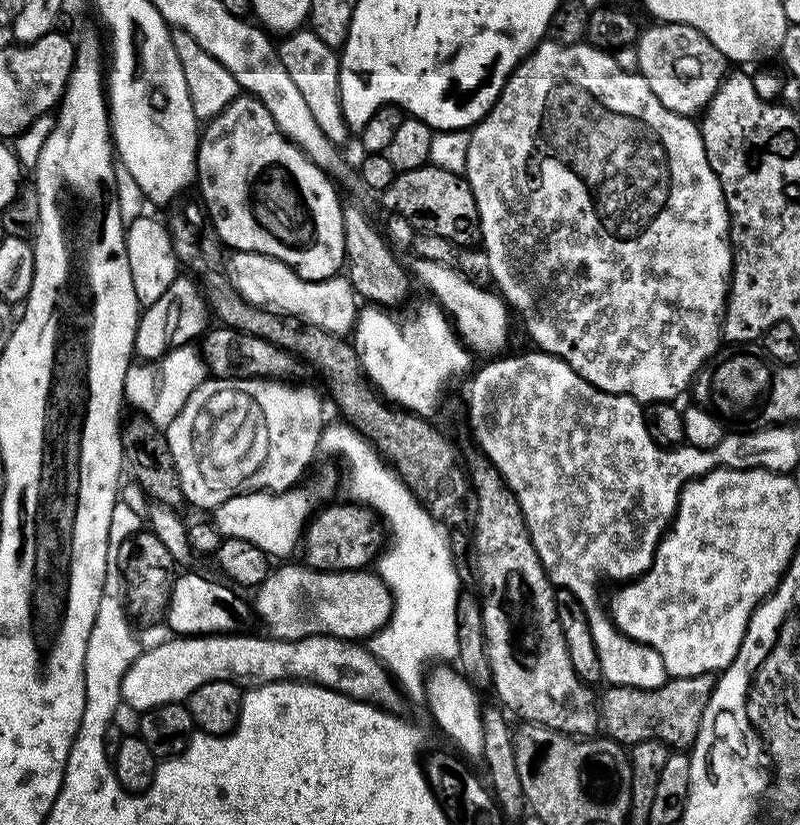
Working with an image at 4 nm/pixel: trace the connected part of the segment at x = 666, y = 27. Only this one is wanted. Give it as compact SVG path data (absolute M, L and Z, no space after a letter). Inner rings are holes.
M663 23L652 27L656 28L649 32L641 31L635 41L635 67L646 78L646 82L650 82L650 90L654 90L658 102L662 102L666 110L674 110L674 114L683 116L699 117L723 84L730 61L720 53L718 46L694 30L694 26Z

